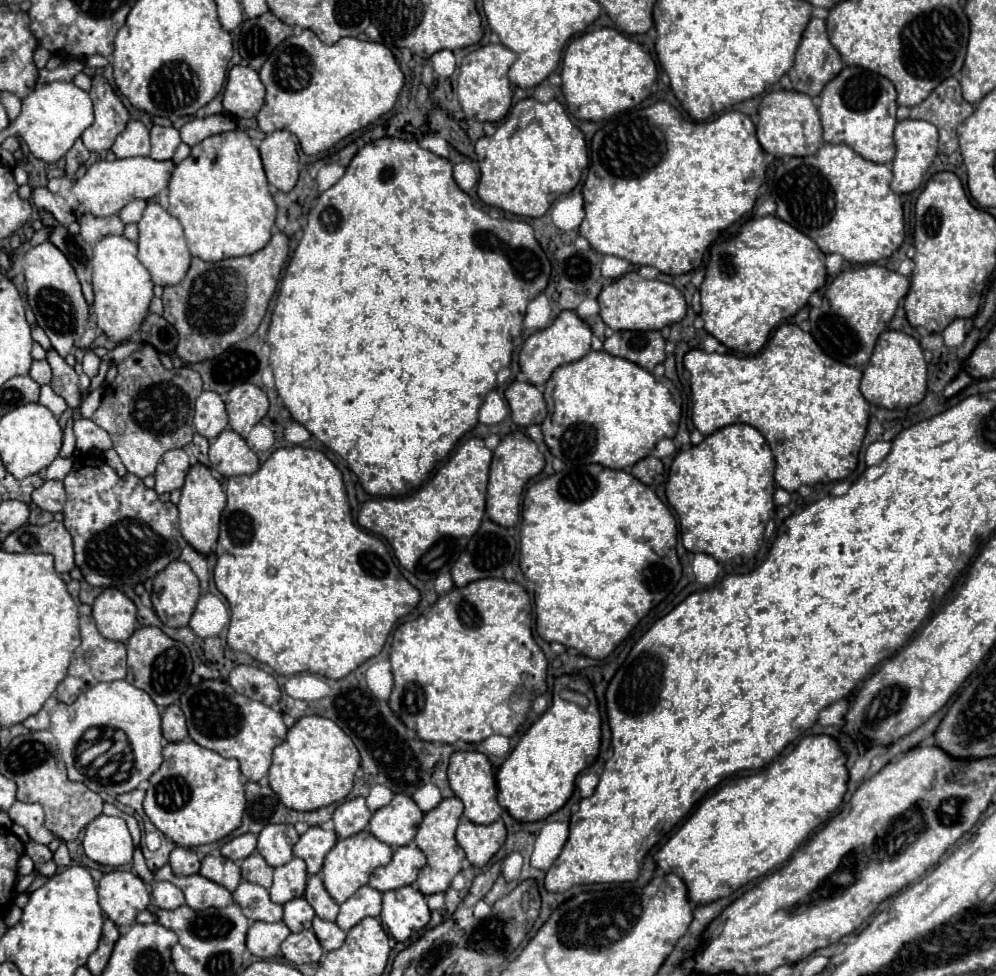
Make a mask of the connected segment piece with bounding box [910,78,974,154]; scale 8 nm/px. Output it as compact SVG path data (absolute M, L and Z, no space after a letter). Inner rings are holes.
M956 78L944 80L932 94L910 110L910 118L926 120L940 132L940 152L952 154L958 150L956 128L974 112L972 104L962 98L962 88Z

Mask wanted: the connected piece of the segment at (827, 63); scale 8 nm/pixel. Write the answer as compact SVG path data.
M812 18L796 50L796 62L788 72L794 90L814 98L822 92L824 84L842 70L842 66L840 52L830 44L826 22Z

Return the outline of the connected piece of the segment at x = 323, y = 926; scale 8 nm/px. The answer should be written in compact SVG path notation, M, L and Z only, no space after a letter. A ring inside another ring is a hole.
M318 916L314 918L312 930L316 932L316 936L318 936L318 940L326 952L340 948L346 940L346 932L342 928L338 928L336 922L328 922L328 920L322 920Z

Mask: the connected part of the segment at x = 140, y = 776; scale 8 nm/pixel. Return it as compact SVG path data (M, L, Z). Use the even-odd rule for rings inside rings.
M114 680L114 682L100 682L94 688L82 692L78 700L70 706L66 704L56 704L54 710L50 712L50 732L56 738L56 744L60 748L60 754L68 766L68 778L76 782L84 782L86 786L92 784L88 776L84 776L76 768L76 747L82 740L84 732L88 728L111 728L125 732L127 741L131 743L134 762L132 762L132 772L128 772L128 780L120 782L120 794L130 792L138 788L140 782L148 780L162 764L162 732L160 732L160 712L154 704L154 700L140 688L128 684L126 680Z

